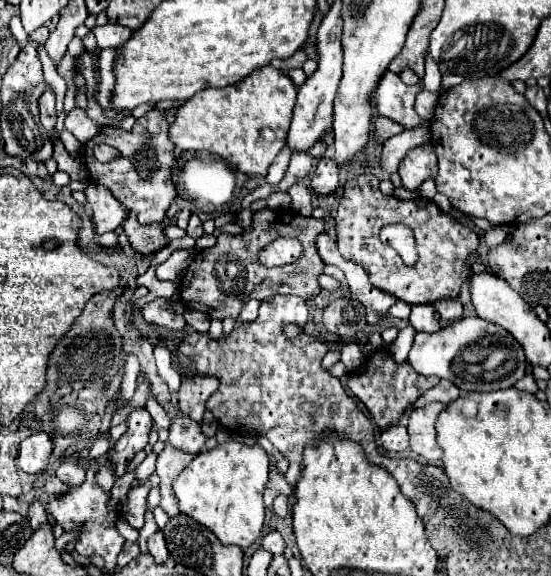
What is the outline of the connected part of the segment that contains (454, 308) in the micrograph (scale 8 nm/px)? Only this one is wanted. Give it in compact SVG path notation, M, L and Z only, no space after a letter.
M459 298L442 299L434 303L433 307L444 321L455 321L463 315L463 305L461 305Z

